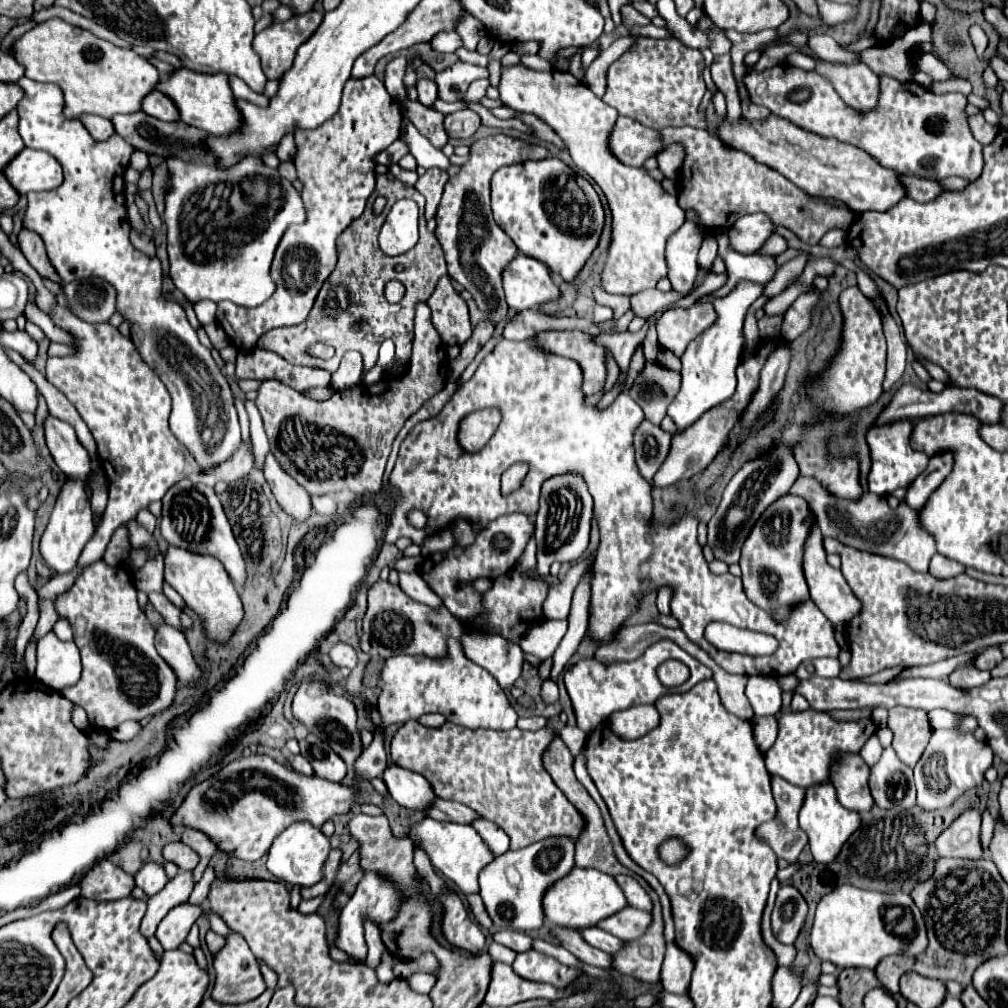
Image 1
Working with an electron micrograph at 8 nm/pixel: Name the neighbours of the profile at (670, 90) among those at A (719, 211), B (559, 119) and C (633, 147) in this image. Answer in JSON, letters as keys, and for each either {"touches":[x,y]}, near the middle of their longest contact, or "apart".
{"A":{"touches":[682,126]},"B":{"touches":[611,106]},"C":{"touches":[640,122]}}

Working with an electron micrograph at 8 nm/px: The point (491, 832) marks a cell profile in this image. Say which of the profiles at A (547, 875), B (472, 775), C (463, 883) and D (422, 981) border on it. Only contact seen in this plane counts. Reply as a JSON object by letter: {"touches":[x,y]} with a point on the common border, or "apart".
{"A":{"touches":[502,853]},"B":{"touches":[500,827]},"C":{"touches":[483,840]},"D":"apart"}

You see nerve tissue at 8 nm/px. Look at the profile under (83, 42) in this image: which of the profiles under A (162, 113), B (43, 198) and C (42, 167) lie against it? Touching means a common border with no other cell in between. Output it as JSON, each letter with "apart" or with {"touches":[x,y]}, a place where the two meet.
{"A":{"touches":[144,98]},"B":{"touches":[61,92]},"C":"apart"}

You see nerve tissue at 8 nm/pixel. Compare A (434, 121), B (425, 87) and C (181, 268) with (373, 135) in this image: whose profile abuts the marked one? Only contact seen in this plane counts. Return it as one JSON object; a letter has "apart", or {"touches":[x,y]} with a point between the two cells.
{"A":{"touches":[402,109]},"B":"apart","C":{"touches":[271,261]}}

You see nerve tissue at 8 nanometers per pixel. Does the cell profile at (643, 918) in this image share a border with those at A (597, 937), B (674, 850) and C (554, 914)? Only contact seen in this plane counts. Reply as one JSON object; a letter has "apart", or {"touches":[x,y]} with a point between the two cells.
{"A":{"touches":[611,933]},"B":"apart","C":{"touches":[612,915]}}

